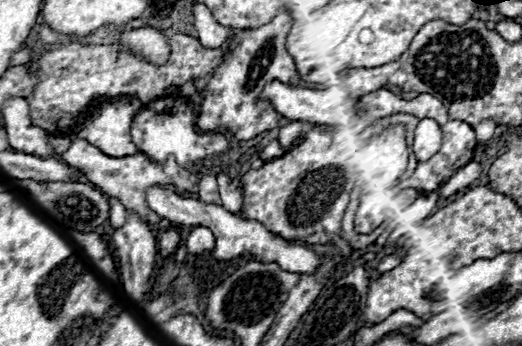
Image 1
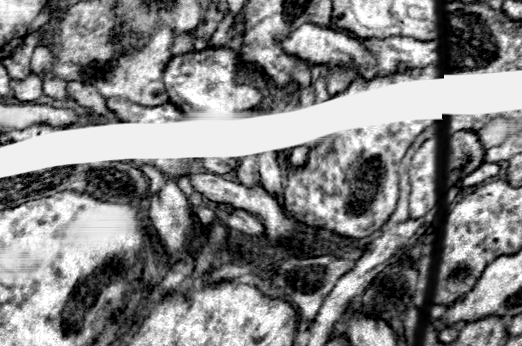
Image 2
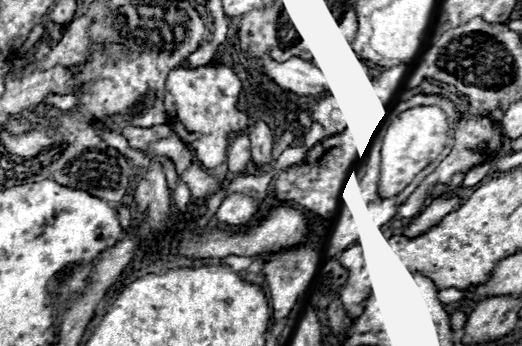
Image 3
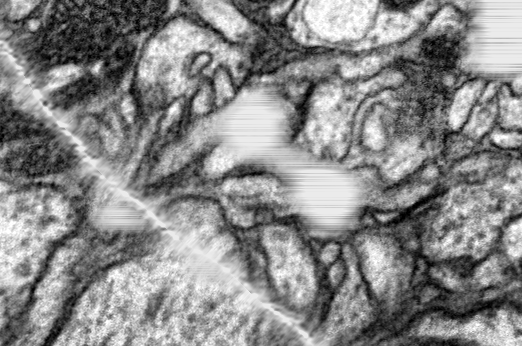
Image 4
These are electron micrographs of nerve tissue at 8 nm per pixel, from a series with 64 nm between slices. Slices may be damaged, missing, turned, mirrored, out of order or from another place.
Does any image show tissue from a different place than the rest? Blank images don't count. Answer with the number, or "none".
none

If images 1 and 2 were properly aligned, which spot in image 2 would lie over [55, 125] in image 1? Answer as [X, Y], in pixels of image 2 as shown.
[88, 80]

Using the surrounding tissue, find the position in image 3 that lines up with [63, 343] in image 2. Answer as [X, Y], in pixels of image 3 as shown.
[39, 317]

